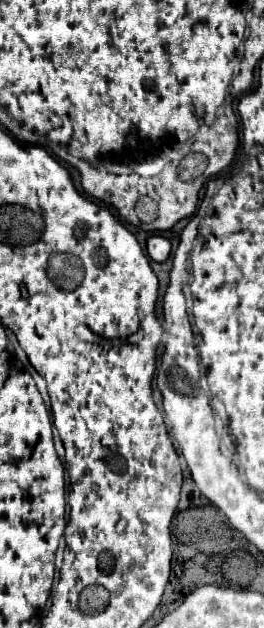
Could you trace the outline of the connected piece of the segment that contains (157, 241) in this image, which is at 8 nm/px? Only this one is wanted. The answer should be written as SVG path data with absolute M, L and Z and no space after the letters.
M151 235L147 239L147 253L149 253L149 257L153 261L159 261L161 263L161 261L165 261L169 257L171 243L165 237L161 237L161 235Z

